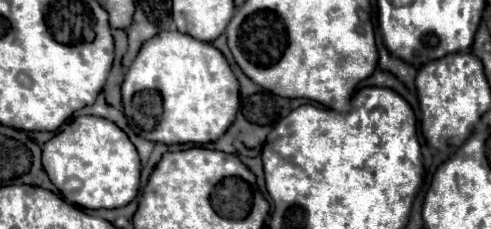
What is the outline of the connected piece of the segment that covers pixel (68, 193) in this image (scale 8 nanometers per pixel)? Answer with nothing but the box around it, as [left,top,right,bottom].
[42,115,140,209]

